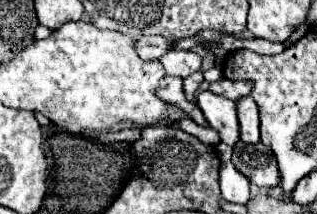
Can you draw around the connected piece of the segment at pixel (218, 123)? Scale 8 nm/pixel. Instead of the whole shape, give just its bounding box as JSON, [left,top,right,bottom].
[197,91,239,147]

